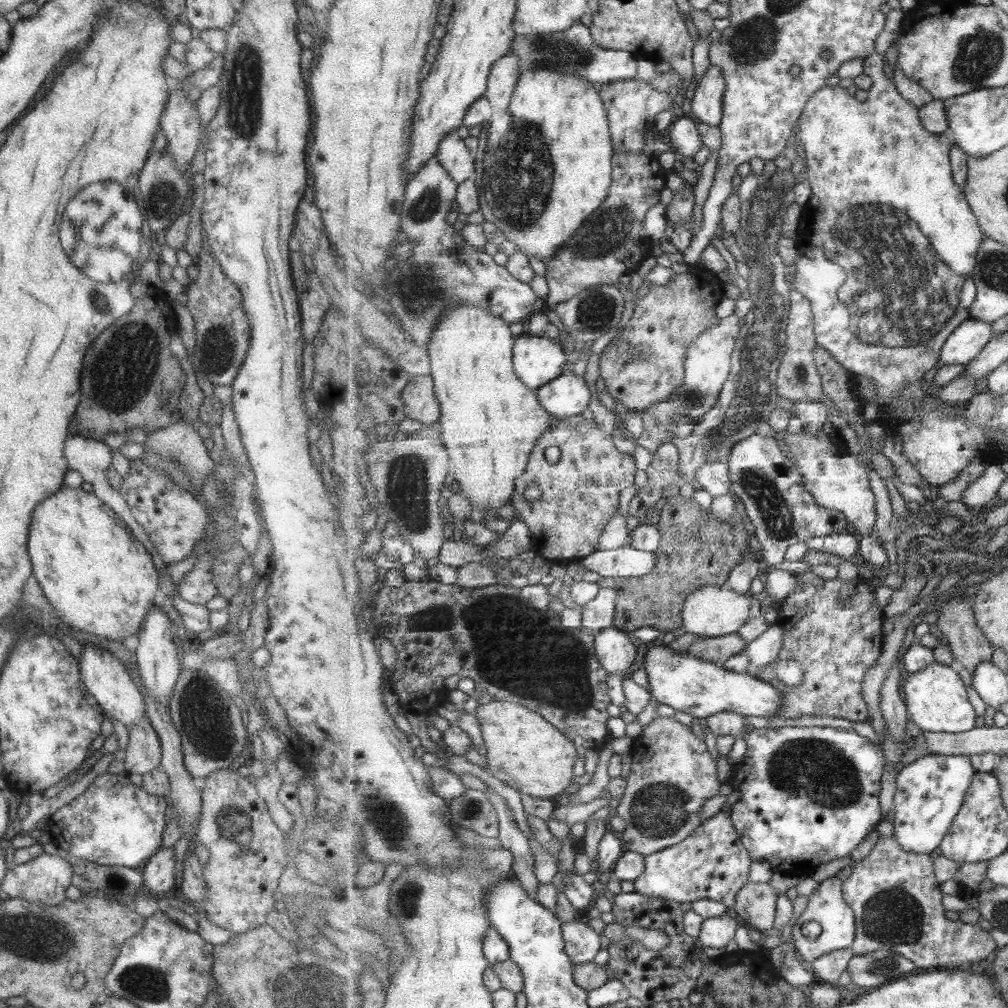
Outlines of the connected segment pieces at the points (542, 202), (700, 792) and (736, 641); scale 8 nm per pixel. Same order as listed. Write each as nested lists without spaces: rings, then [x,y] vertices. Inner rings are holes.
[[[531,67],[526,74],[521,74],[512,96],[512,101],[505,110],[510,116],[510,127],[500,139],[498,148],[487,148],[485,158],[485,174],[479,182],[479,194],[481,194],[482,211],[486,220],[496,224],[508,236],[508,240],[517,246],[517,249],[526,255],[534,256],[542,262],[552,259],[559,250],[562,250],[569,239],[576,236],[579,228],[584,226],[585,220],[604,203],[608,198],[609,189],[612,186],[612,172],[614,166],[614,144],[611,142],[609,132],[609,118],[607,118],[607,107],[600,95],[600,86],[591,82],[581,75],[564,75],[562,72],[547,67]]]
[[[657,717],[648,725],[643,726],[641,734],[633,738],[635,746],[631,748],[633,760],[630,773],[625,779],[627,787],[615,811],[624,820],[625,830],[623,842],[626,851],[634,851],[647,857],[661,850],[676,846],[693,836],[693,833],[702,826],[703,806],[706,802],[719,794],[721,780],[717,761],[707,744],[701,737],[696,737],[690,726],[681,724],[675,717]]]
[[[686,632],[668,644],[668,648],[673,652],[700,657],[701,660],[713,661],[720,665],[733,656],[744,653],[747,646],[745,639],[739,633],[708,637]]]

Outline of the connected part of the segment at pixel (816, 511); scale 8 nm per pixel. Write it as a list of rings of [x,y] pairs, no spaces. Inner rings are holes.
[[[755,434],[750,438],[741,440],[733,448],[727,462],[730,464],[733,481],[732,490],[745,506],[747,516],[756,528],[754,532],[758,542],[761,544],[763,563],[765,565],[781,564],[785,560],[785,554],[787,554],[789,546],[795,544],[795,542],[805,542],[814,536],[839,534],[850,525],[845,514],[824,508],[816,502],[813,494],[808,492],[803,484],[802,474],[798,472],[795,462],[781,452],[779,442],[775,438],[763,436],[763,434]]]

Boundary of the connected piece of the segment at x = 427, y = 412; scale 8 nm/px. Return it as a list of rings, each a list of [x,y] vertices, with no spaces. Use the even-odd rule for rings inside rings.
[[[431,375],[412,377],[402,397],[408,418],[429,426],[440,422],[441,406]]]

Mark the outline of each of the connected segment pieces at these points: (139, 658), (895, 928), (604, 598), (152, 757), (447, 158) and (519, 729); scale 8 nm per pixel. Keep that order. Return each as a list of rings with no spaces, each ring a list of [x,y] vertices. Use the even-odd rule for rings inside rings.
[[[153,605],[141,621],[137,633],[137,647],[134,650],[136,656],[136,666],[140,674],[142,687],[162,705],[167,706],[173,685],[177,680],[182,668],[177,659],[176,645],[173,644],[171,634],[171,622],[159,605]]]
[[[895,835],[879,840],[870,855],[852,865],[852,872],[844,882],[844,898],[856,913],[857,936],[851,948],[856,955],[869,954],[880,950],[890,950],[912,960],[923,970],[955,970],[967,962],[979,962],[993,950],[998,949],[993,936],[981,926],[949,920],[943,906],[943,890],[939,888],[935,862],[931,854],[905,852]]]
[[[602,588],[595,600],[581,608],[581,626],[598,632],[611,627],[616,618],[616,606],[619,602],[619,593],[614,588]]]
[[[146,717],[126,726],[128,742],[125,748],[124,770],[126,774],[142,775],[159,767],[160,744],[157,733]]]
[[[457,131],[449,133],[441,140],[436,157],[458,185],[463,184],[475,174],[474,154],[465,146],[465,140]]]
[[[494,700],[476,708],[487,750],[489,771],[504,784],[534,798],[553,799],[573,784],[573,766],[577,762],[576,744],[540,713],[522,704]]]

